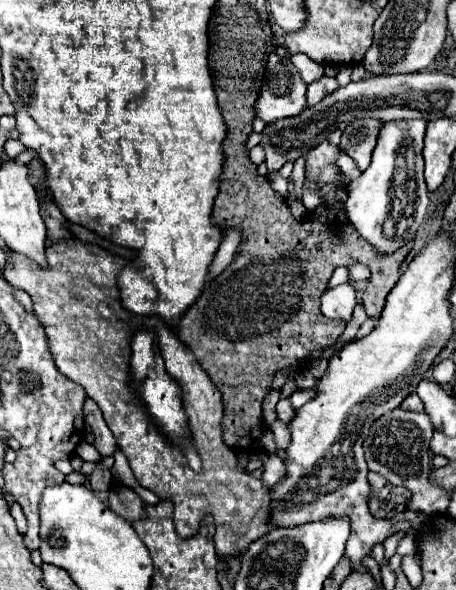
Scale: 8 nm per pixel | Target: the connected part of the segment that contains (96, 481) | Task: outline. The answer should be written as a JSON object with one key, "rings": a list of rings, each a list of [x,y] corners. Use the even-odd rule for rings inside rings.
{"rings":[[[96,464],[94,472],[88,476],[88,482],[90,482],[90,488],[100,494],[100,492],[108,492],[110,490],[110,482],[112,482],[112,474],[106,466],[102,464]]]}

